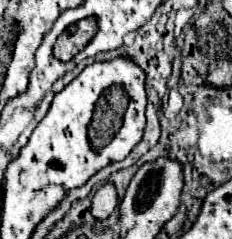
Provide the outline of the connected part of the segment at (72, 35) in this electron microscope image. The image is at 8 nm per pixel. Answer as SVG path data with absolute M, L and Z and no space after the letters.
M94 16L84 18L80 22L74 22L56 40L56 44L54 44L54 56L58 60L62 60L62 62L72 60L80 50L84 50L84 46L96 36L96 32L98 32L98 22L96 22Z

